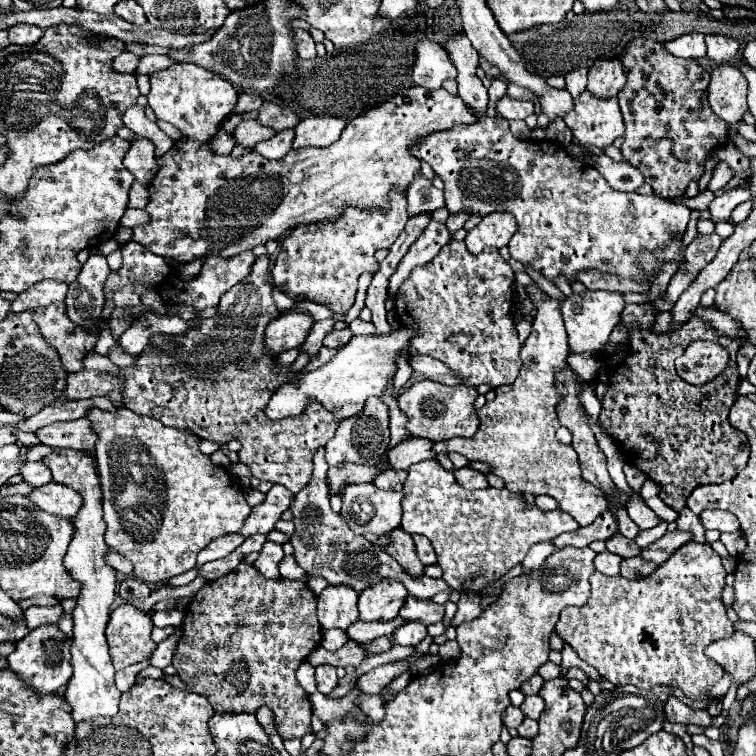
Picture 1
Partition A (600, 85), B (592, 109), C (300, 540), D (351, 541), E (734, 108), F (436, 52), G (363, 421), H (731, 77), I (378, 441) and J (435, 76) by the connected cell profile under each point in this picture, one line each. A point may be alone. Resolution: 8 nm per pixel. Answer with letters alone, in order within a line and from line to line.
A
B
C D
E H
F J
G I

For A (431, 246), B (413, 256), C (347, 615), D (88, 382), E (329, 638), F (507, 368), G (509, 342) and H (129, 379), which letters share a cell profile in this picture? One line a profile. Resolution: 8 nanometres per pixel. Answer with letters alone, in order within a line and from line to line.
A B
C
D H
E
F G

